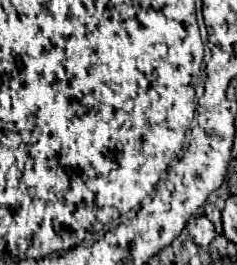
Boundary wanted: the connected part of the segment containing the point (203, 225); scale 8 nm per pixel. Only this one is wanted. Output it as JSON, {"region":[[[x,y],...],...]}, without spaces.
{"region":[[[198,216],[194,220],[194,224],[188,228],[188,234],[198,246],[208,246],[216,236],[214,234],[214,224],[206,216]]]}

